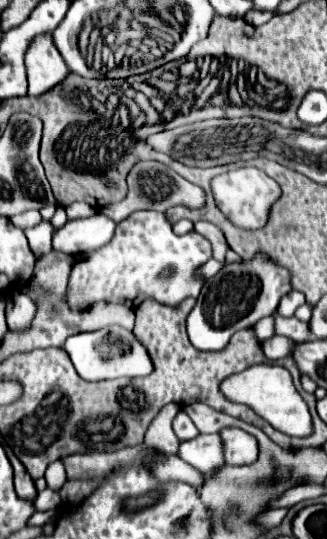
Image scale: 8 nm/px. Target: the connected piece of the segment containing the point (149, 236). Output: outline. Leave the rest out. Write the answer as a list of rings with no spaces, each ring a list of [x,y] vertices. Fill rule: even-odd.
[[[154,210],[134,212],[116,226],[110,244],[73,264],[67,285],[68,304],[91,308],[95,303],[108,302],[136,308],[146,298],[154,298],[160,304],[176,306],[186,298],[198,298],[202,280],[194,280],[194,270],[210,256],[210,242],[200,234],[176,236],[164,214]],[[164,270],[170,270],[170,274],[162,276]]]

